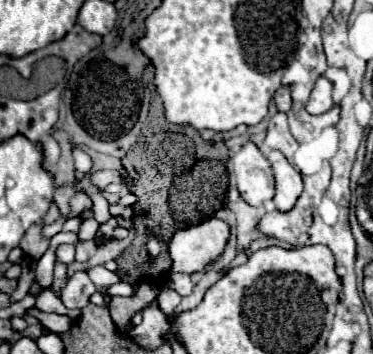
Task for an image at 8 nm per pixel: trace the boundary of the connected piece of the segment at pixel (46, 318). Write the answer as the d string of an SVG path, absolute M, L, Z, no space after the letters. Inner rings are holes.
M27 309L29 315L35 315L49 331L53 333L63 333L71 327L71 319L67 315L59 315L59 313L39 313L37 309Z

